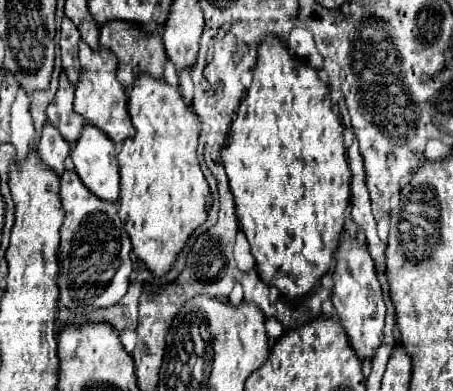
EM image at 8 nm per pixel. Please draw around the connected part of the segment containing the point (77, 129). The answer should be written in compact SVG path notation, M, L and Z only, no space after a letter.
M62 73L56 97L48 107L48 123L54 125L70 145L78 141L84 127L84 119L76 115L72 103L74 103L74 85L70 85L66 73Z

